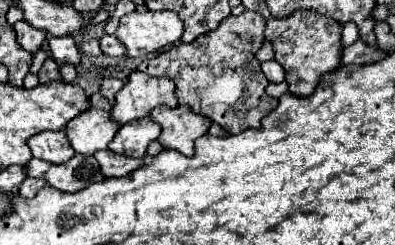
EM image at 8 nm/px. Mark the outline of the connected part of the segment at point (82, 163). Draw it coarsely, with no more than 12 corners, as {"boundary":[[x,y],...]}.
{"boundary":[[78,153],[60,165],[34,157],[28,177],[60,191],[104,179],[94,157]]}

